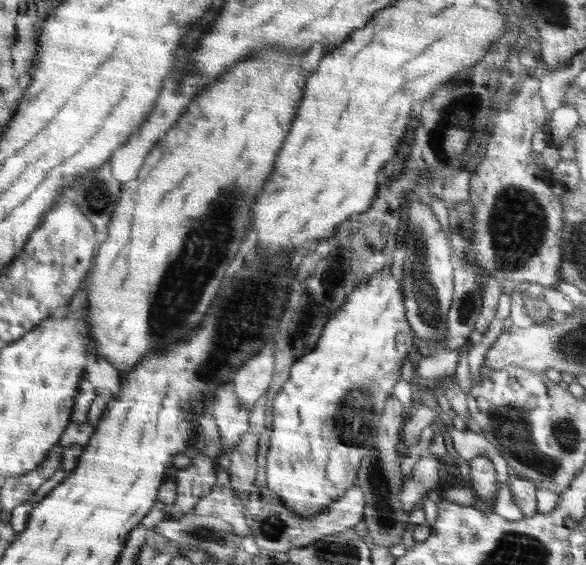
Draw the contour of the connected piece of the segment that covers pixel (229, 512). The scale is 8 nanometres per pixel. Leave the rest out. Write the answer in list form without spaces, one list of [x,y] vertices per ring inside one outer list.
[[[216,484],[197,504],[192,508],[195,514],[213,514],[223,518],[233,526],[233,532],[241,537],[251,534],[249,518],[245,513],[246,503],[235,498],[235,492],[231,484]]]

